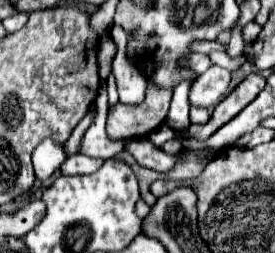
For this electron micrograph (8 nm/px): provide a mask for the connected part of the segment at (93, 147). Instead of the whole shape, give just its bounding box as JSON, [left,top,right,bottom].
[79,85,125,158]

